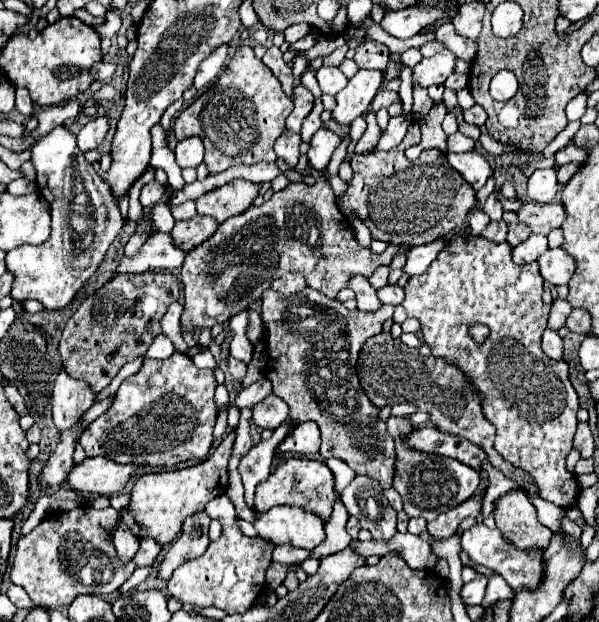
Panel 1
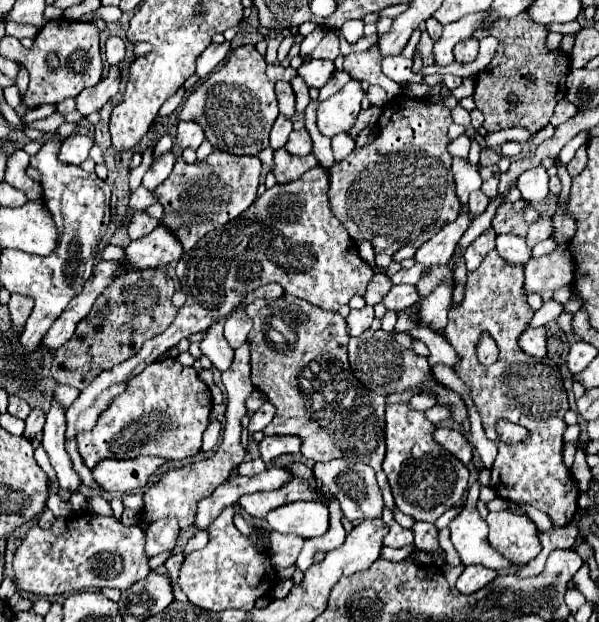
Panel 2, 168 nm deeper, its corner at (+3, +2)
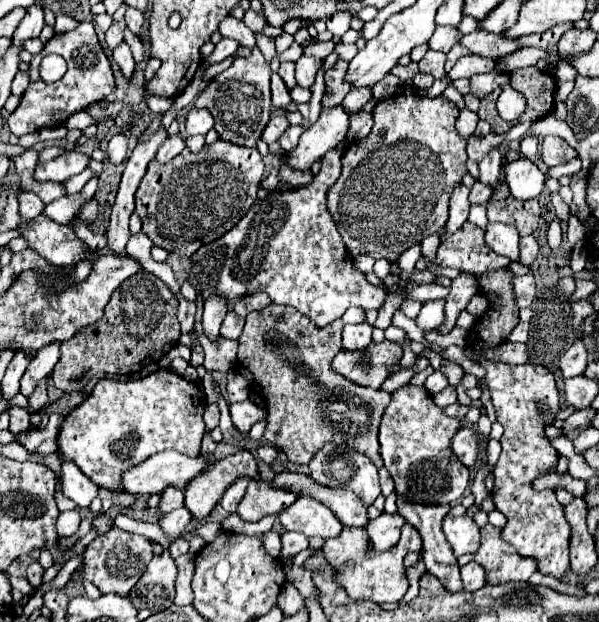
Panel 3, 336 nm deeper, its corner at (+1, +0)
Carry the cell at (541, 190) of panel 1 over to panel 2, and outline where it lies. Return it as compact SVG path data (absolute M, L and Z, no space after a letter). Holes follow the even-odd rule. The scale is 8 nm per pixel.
M534 166L526 170L518 178L518 188L522 192L522 200L526 202L542 202L548 196L548 174L544 166Z

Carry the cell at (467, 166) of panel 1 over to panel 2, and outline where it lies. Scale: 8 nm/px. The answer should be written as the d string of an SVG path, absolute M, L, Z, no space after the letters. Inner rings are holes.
M454 158L452 160L452 172L454 172L454 180L456 180L456 194L460 198L462 204L468 202L468 196L474 190L480 190L482 186L482 176L480 176L480 166L470 164L464 158Z

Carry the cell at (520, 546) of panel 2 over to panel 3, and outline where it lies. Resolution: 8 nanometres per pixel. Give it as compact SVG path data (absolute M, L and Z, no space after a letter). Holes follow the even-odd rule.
M486 524L482 528L482 542L476 552L476 562L486 570L486 584L526 582L534 572L534 560L526 560L500 538L500 528Z

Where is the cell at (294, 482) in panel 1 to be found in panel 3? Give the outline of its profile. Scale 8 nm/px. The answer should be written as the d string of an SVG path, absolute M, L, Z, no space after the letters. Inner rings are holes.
M250 480L244 498L238 504L238 516L246 522L258 522L268 514L280 514L288 508L296 496L286 490L272 488L264 480Z

